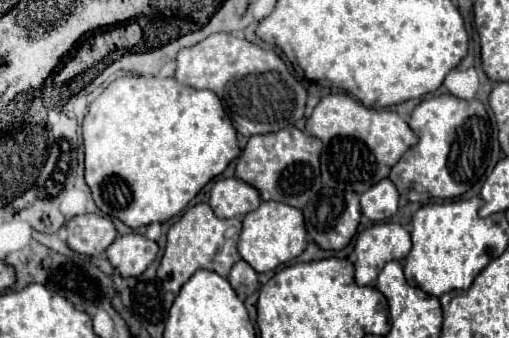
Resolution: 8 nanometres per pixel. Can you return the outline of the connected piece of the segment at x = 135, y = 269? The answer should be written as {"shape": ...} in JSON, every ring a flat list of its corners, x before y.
{"shape":[[128,233,116,237,106,253,110,263,122,277,138,277,156,259,158,245,156,241,150,241,140,233]]}

